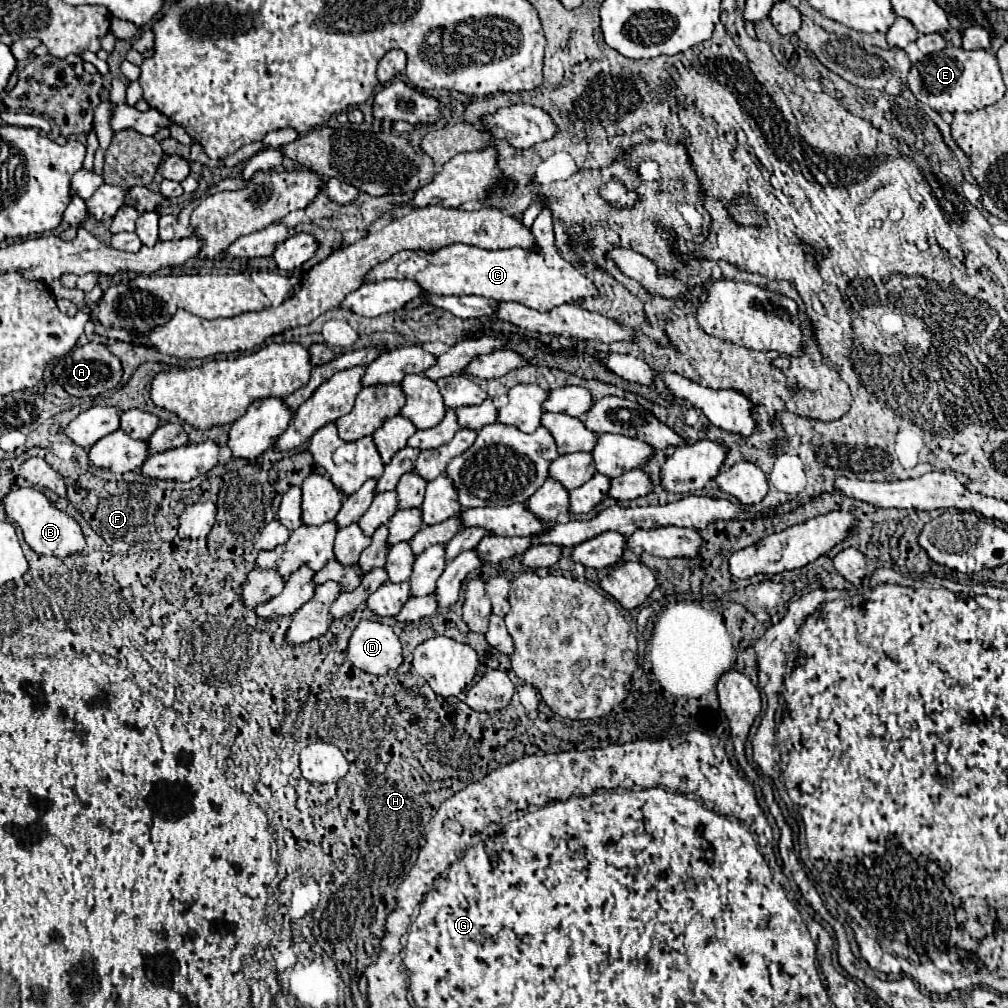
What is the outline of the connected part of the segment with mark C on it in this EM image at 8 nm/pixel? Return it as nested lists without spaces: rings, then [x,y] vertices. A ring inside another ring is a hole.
[[[543,209],[531,233],[537,251],[511,247],[487,251],[471,245],[447,245],[437,251],[401,251],[391,259],[379,263],[365,275],[365,283],[379,283],[385,279],[413,279],[423,291],[435,295],[479,295],[495,301],[515,301],[537,311],[549,311],[561,303],[575,303],[587,295],[597,295],[597,287],[575,265],[567,263],[553,243],[553,217]]]

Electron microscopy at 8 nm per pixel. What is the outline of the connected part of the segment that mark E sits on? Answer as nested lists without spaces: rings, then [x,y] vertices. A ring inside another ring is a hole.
[[[945,47],[937,53],[931,53],[909,69],[907,85],[915,99],[929,105],[937,113],[977,111],[997,103],[1005,95],[1005,85],[1001,81],[997,57],[983,49],[965,51],[961,47]]]

